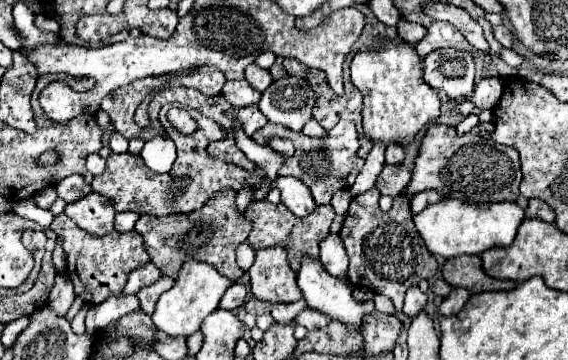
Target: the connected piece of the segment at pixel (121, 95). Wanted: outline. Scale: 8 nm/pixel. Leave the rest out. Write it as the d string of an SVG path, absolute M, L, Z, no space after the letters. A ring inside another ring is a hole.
M147 77L133 81L128 86L123 86L103 99L103 111L111 117L115 129L131 139L135 135L143 135L143 129L135 125L133 113L139 107L139 103L159 85L163 85L167 79L165 77ZM131 90L131 91L130 91Z

